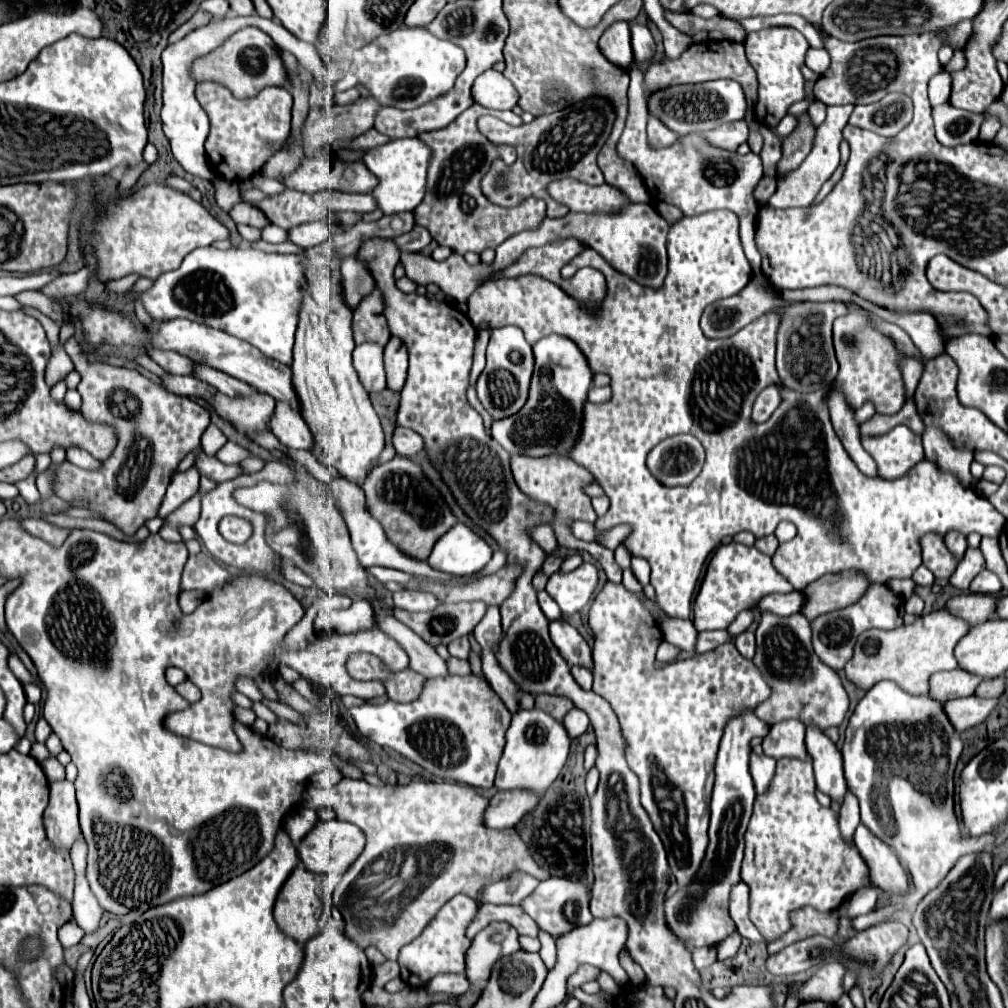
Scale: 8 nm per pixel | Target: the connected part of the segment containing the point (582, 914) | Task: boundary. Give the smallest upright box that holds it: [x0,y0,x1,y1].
[522,877,594,937]

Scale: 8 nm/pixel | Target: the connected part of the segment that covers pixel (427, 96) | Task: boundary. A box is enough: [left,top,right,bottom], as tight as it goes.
[336,27,466,109]

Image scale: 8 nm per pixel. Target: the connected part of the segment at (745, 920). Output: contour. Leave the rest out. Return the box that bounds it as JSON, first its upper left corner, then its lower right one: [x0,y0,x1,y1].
[728,881,750,927]

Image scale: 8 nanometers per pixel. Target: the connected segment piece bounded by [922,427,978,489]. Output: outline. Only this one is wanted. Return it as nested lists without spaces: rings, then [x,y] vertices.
[[[926,427],[922,439],[924,439],[924,451],[926,451],[928,461],[932,461],[944,471],[954,473],[964,487],[976,489],[978,479],[970,475],[970,463],[974,459],[972,451],[956,449],[948,441],[948,437],[940,429],[934,429],[934,427]]]

